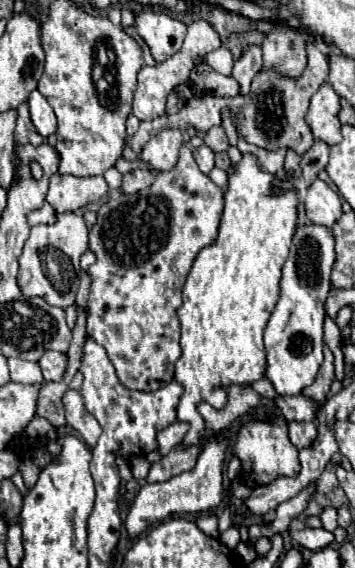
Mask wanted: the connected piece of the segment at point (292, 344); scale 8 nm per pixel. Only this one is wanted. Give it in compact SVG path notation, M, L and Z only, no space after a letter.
M304 225L298 227L292 239L292 249L282 269L280 301L268 321L264 343L268 351L266 377L272 381L280 395L298 395L308 387L322 365L322 325L324 325L324 301L330 291L332 271L332 247L334 237L330 227Z

